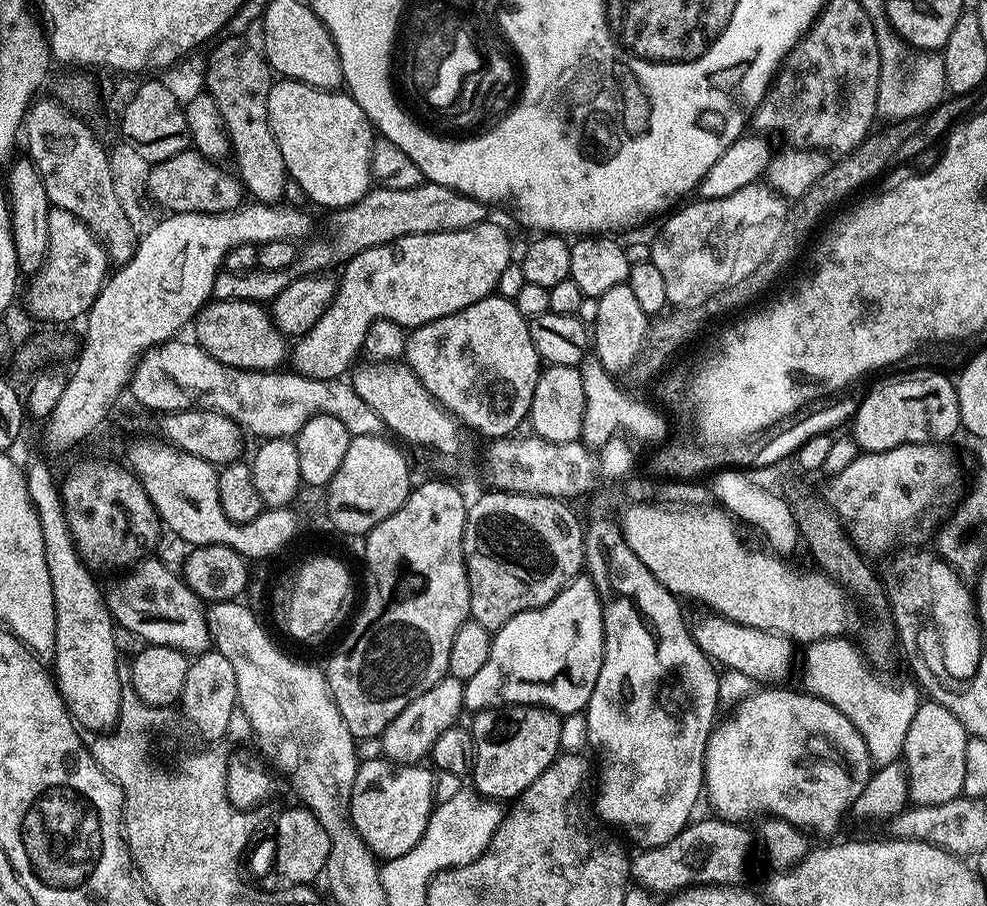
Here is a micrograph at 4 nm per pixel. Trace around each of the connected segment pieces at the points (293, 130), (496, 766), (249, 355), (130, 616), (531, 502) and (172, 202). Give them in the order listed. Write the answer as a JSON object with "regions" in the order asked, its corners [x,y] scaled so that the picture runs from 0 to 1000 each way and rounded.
{"regions":[[[[281,87],[272,105],[272,134],[274,143],[282,157],[282,166],[286,166],[286,179],[294,198],[306,205],[317,226],[325,225],[326,228],[332,230],[331,232],[353,230],[366,221],[378,206],[375,188],[379,153],[377,134],[352,100],[319,97],[301,88]]],[[[516,777],[510,784],[506,780],[481,787],[482,796],[476,799],[476,807],[482,820],[482,841],[478,844],[476,861],[479,861],[481,873],[504,885],[518,885],[527,879],[555,847],[563,839],[568,829],[567,816],[571,812],[569,791],[566,786],[549,781],[545,777]]],[[[216,330],[203,341],[197,354],[198,379],[208,384],[221,400],[238,406],[252,406],[258,411],[275,411],[289,401],[290,373],[270,343],[266,334],[258,331]]],[[[145,617],[138,631],[131,630],[126,645],[108,650],[110,677],[119,690],[146,705],[147,712],[172,713],[187,722],[206,722],[217,706],[208,663],[194,653],[181,635],[178,636],[162,618]]],[[[494,541],[491,547],[486,547],[482,553],[477,553],[474,571],[470,577],[470,624],[474,630],[474,646],[476,647],[476,680],[477,683],[488,687],[496,695],[513,691],[517,682],[529,678],[533,673],[548,671],[558,664],[578,641],[589,635],[593,626],[592,620],[592,584],[593,579],[574,561],[572,553],[565,547],[539,547],[536,543],[508,543]]],[[[191,166],[176,170],[171,177],[157,178],[150,187],[149,215],[154,215],[164,228],[175,234],[225,236],[238,234],[249,221],[249,209],[238,189],[226,185],[226,180]]]]}

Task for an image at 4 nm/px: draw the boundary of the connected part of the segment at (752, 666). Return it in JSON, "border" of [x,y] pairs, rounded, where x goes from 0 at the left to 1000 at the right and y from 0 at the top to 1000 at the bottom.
{"border":[[[720,682],[705,693],[700,694],[705,712],[717,724],[717,727],[735,738],[756,744],[759,753],[770,757],[786,757],[791,754],[793,746],[802,742],[802,715],[804,709],[799,702],[787,698],[777,698],[771,693],[761,693],[755,689],[746,689],[743,684]]]}

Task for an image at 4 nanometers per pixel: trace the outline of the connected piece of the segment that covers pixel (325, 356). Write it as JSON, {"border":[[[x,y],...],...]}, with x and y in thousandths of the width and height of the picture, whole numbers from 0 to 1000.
{"border":[[[491,245],[463,256],[433,256],[409,260],[396,270],[386,269],[383,274],[373,274],[357,284],[348,292],[349,301],[342,305],[340,328],[336,330],[335,338],[328,343],[326,351],[322,351],[322,355],[318,355],[318,360],[309,371],[299,376],[300,385],[297,389],[295,385],[294,389],[295,405],[310,417],[345,418],[358,405],[357,396],[360,395],[361,387],[364,390],[368,385],[371,364],[375,364],[381,353],[398,353],[409,363],[416,364],[432,355],[452,351],[499,326],[505,306],[515,291],[520,290],[521,283],[519,265],[515,262],[514,254],[507,247],[498,246]]]}

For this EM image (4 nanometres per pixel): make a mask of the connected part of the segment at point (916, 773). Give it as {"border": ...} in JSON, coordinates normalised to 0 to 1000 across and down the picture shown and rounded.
{"border":[[[947,775],[933,776],[922,797],[922,806],[918,806],[918,819],[916,820],[916,833],[914,842],[916,851],[920,854],[920,881],[925,889],[954,890],[958,885],[969,883],[977,873],[979,863],[979,823],[983,813],[980,806],[958,784],[958,779]]]}

